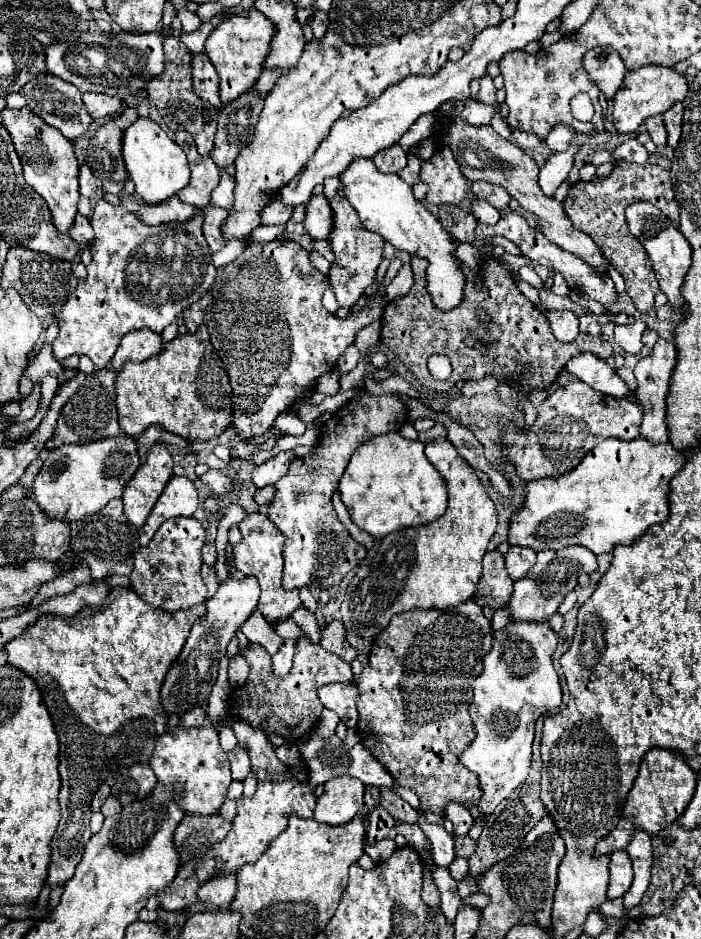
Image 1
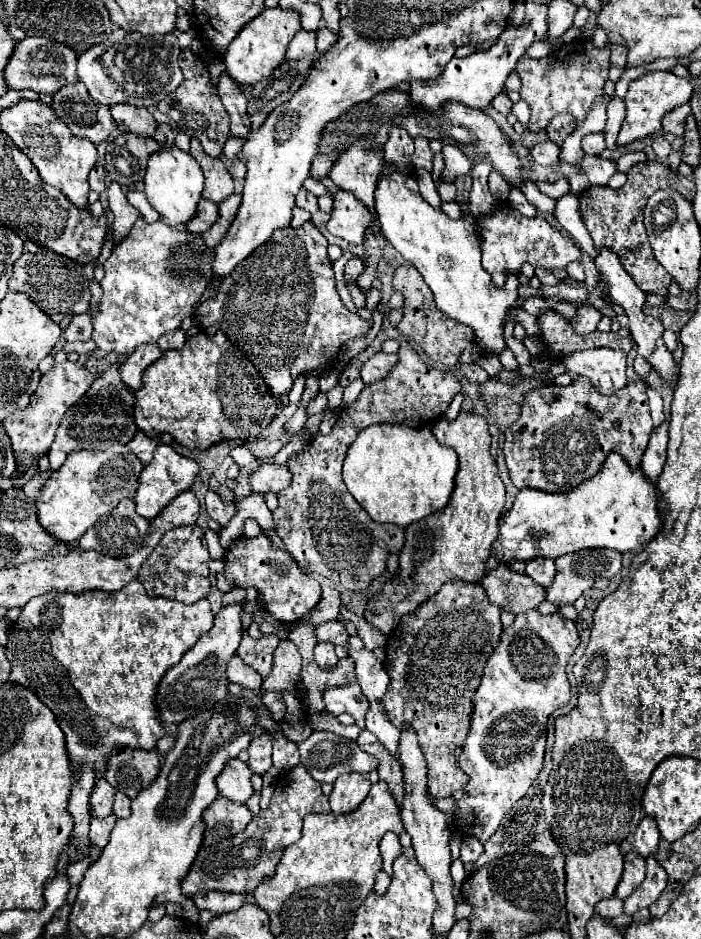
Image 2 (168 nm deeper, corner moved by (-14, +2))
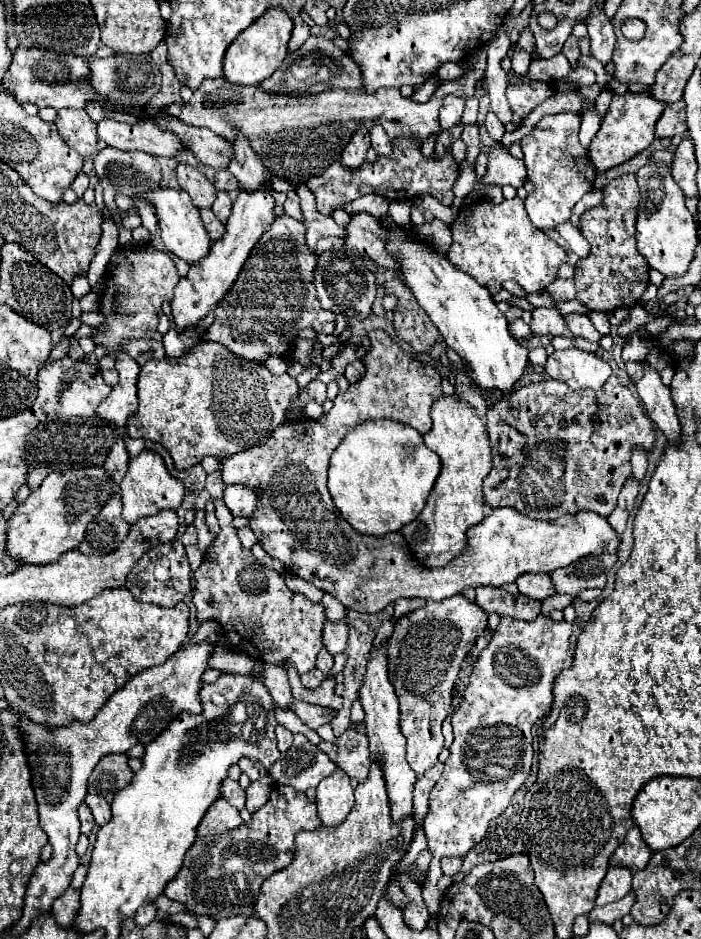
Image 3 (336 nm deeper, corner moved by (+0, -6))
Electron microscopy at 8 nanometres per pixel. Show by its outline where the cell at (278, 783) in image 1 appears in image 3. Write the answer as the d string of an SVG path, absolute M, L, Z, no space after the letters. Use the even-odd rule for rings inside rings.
M275 785L269 801L251 815L251 823L243 823L223 835L197 837L195 845L185 853L183 867L165 885L163 893L171 901L183 903L193 915L209 915L215 921L235 915L253 917L261 883L293 861L295 833L317 827L321 827L321 819L315 803L305 793Z

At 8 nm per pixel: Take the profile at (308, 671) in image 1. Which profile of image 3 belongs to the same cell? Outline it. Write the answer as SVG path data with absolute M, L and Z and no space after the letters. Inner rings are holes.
M291 665L287 669L287 673L289 673L289 681L291 681L291 687L293 687L295 699L307 701L307 703L319 705L323 709L331 709L331 711L339 711L343 707L343 699L333 693L335 679L325 679L317 689L305 689L299 681L299 673Z

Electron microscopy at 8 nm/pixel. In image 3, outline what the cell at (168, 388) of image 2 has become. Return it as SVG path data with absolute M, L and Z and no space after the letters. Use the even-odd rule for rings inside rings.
M215 341L199 343L189 355L181 359L147 361L141 367L137 389L139 409L127 425L127 435L161 443L171 453L179 471L201 463L203 457L225 459L237 451L245 451L253 445L265 443L267 437L273 435L273 431L285 421L287 407L299 391L295 379L287 373L275 377L265 365L235 357L229 349Z

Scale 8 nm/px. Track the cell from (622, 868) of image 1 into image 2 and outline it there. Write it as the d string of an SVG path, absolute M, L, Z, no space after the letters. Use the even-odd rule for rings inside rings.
M627 853L625 855L625 871L617 885L615 895L621 899L627 899L639 887L639 883L643 883L643 879L645 879L645 859L639 857L637 853Z

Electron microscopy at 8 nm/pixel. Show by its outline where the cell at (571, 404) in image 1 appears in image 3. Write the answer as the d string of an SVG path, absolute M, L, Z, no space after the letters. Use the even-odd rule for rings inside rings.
M611 375L609 381L605 381L603 389L599 389L599 391L592 389L573 390L557 379L547 379L547 381L539 381L539 383L531 383L527 387L521 387L515 393L497 401L493 405L493 409L487 411L487 431L489 431L491 449L493 449L493 469L483 481L483 501L493 509L495 507L515 507L519 513L533 517L533 519L557 519L565 513L573 515L579 511L593 511L593 513L607 517L617 505L617 495L619 495L623 483L631 477L631 453L633 453L633 449L641 447L649 455L655 447L655 427L653 427L651 419L645 415L641 401L615 375Z

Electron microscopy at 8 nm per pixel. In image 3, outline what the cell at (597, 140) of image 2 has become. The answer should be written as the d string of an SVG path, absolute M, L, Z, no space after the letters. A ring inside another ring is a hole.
M593 107L593 109L585 111L585 113L581 115L581 119L583 119L583 123L581 123L581 129L579 129L579 141L581 141L581 145L587 149L589 143L591 143L591 139L593 139L595 133L599 131L601 117L599 117L599 113L597 113L595 107Z

